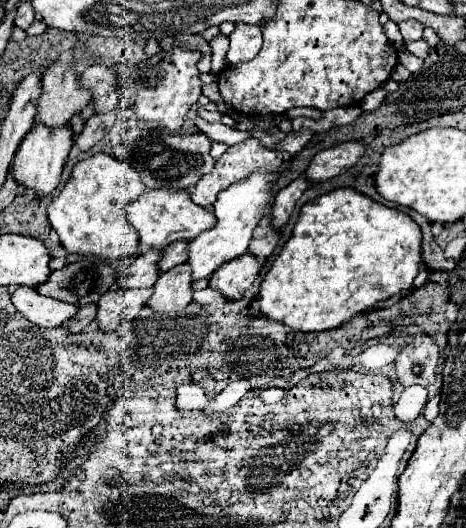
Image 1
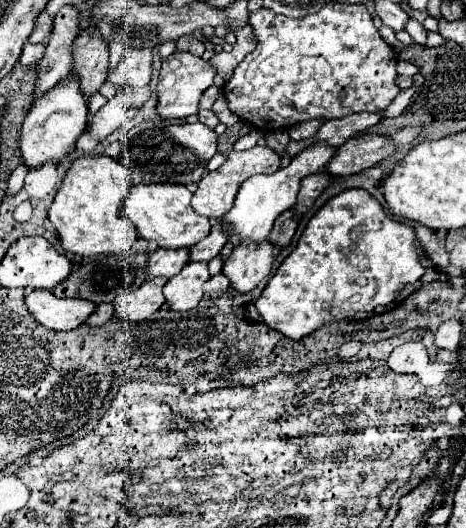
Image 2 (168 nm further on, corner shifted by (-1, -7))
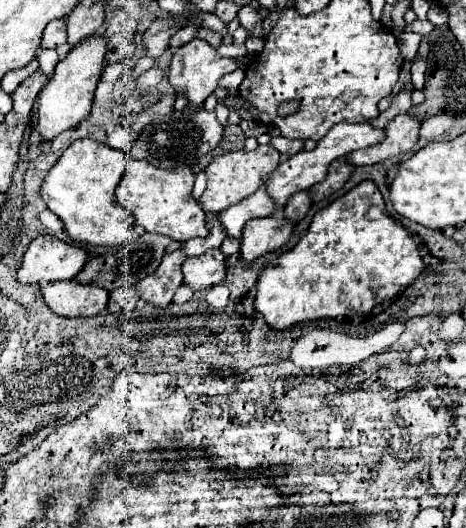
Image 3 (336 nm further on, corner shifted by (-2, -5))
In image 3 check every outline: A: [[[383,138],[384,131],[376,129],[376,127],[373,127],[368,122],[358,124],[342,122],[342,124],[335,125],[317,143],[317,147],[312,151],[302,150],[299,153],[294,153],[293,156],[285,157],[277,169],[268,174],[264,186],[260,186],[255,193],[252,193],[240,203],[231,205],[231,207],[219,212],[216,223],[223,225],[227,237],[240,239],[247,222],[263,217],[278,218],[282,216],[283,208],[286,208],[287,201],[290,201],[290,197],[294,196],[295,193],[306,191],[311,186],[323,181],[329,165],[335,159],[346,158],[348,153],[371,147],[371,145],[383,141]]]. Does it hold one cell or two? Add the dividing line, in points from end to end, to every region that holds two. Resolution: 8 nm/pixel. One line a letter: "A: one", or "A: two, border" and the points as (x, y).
A: two, border (264, 186), (263, 190), (272, 204), (270, 216)

